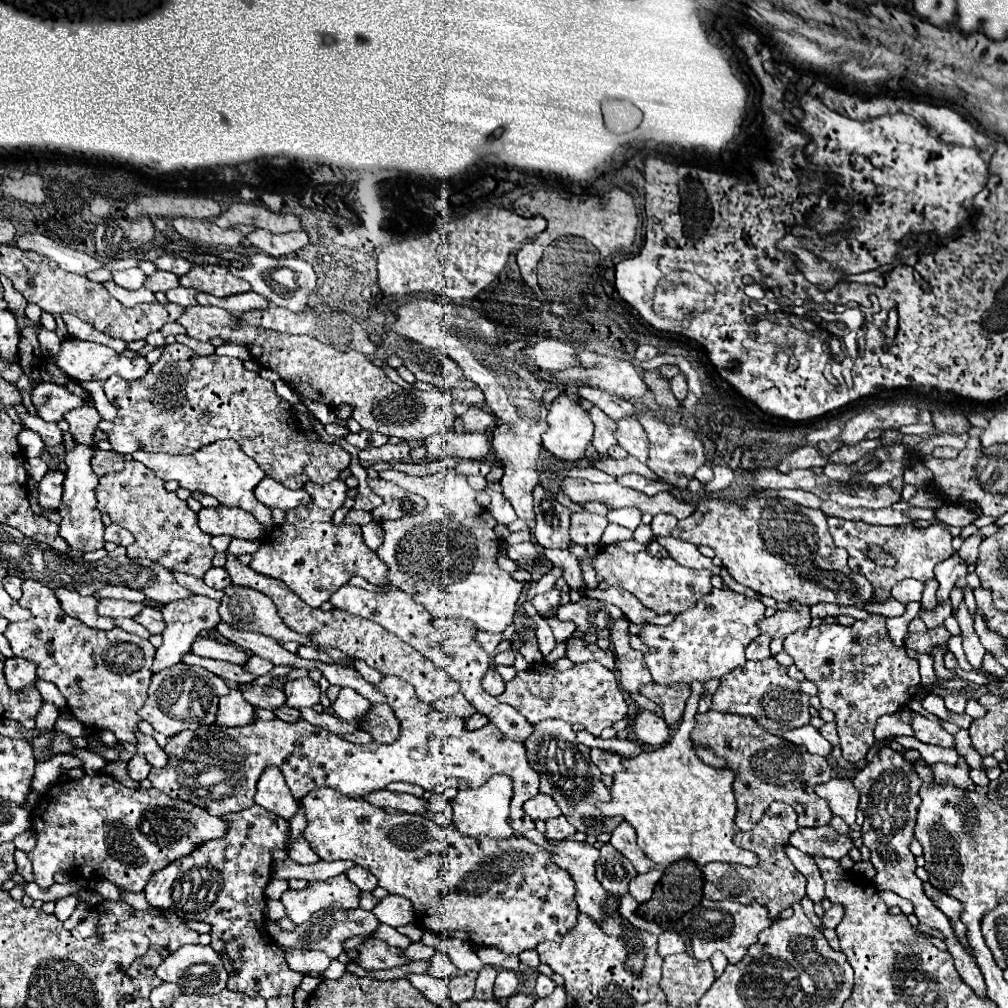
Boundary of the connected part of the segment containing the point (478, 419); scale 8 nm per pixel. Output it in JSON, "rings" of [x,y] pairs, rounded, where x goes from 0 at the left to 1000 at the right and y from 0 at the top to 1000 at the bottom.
{"rings":[[[466,404],[462,408],[462,412],[458,412],[458,424],[460,424],[460,428],[482,430],[484,426],[492,426],[496,422],[498,422],[498,418],[494,414],[490,414],[488,410],[482,410],[476,404]]]}

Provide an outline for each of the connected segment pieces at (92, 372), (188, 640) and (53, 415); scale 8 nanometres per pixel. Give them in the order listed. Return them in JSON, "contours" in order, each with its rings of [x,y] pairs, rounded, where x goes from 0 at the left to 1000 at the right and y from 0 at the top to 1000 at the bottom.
{"contours":[[[[65,336],[62,338],[62,348],[54,354],[54,360],[73,378],[105,378],[111,372],[119,372],[121,376],[139,376],[145,372],[149,366],[149,360],[143,354],[125,354],[115,350],[113,346],[99,342],[99,340],[87,340],[87,338],[77,338],[77,336]]],[[[188,590],[187,594],[171,596],[171,598],[163,600],[161,602],[161,612],[163,612],[163,618],[165,618],[165,624],[161,628],[163,638],[155,646],[151,666],[161,666],[165,662],[171,662],[173,658],[179,658],[183,648],[188,646],[188,640],[198,630],[198,626],[206,626],[206,624],[210,624],[212,620],[218,618],[216,602],[218,602],[216,596],[212,596],[208,592],[200,592],[200,590]]],[[[38,380],[32,386],[32,402],[36,404],[36,412],[44,418],[60,418],[65,408],[81,404],[83,396],[79,392],[69,390],[63,382],[58,380]]]]}

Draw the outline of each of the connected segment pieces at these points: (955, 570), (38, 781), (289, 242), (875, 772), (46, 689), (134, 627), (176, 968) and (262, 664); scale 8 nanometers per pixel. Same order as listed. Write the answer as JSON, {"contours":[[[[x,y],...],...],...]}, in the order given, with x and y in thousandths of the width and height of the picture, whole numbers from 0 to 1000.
{"contours":[[[[946,549],[944,553],[940,553],[938,557],[935,557],[933,561],[929,561],[927,572],[929,572],[931,578],[933,578],[931,588],[929,588],[931,596],[940,596],[940,594],[942,594],[940,590],[942,590],[948,574],[958,572],[958,568],[960,568],[960,561],[958,561],[948,549]]],[[[56,749],[56,751],[52,751],[52,755],[37,757],[31,781],[44,789],[52,779],[58,776],[63,763],[71,763],[71,761],[79,761],[79,759],[81,757],[73,749]]],[[[252,227],[246,233],[246,239],[254,247],[258,247],[270,255],[282,255],[282,253],[288,253],[288,251],[294,251],[296,247],[300,247],[306,241],[306,233],[304,233],[304,229],[272,233],[264,227]]],[[[875,741],[873,747],[855,765],[851,765],[851,769],[847,771],[847,781],[853,787],[853,803],[859,809],[857,818],[855,818],[855,834],[865,846],[863,854],[869,862],[869,868],[865,874],[869,876],[871,882],[881,882],[901,892],[907,898],[907,908],[911,910],[913,916],[919,916],[921,920],[927,920],[938,928],[938,938],[946,949],[948,963],[952,965],[956,975],[964,979],[964,983],[970,989],[978,989],[976,969],[968,957],[968,951],[962,949],[958,941],[950,936],[940,910],[933,906],[927,900],[927,896],[917,888],[915,874],[907,868],[909,856],[907,856],[907,848],[903,846],[901,838],[907,832],[907,818],[909,818],[909,807],[911,807],[909,801],[913,799],[913,791],[911,791],[913,771],[907,767],[905,757],[899,755],[895,747],[889,747],[883,741]]],[[[38,672],[34,682],[40,686],[40,689],[42,689],[42,693],[44,693],[44,695],[54,697],[58,703],[63,703],[63,701],[65,701],[65,693],[63,693],[63,689],[58,686],[58,682],[56,682],[54,678],[44,676],[44,674],[40,674],[40,672]]],[[[115,613],[113,615],[115,622],[120,623],[128,628],[133,628],[143,634],[148,634],[149,627],[141,622],[141,620],[135,618],[130,613]]],[[[183,938],[159,955],[155,967],[177,975],[185,987],[214,987],[226,975],[226,965],[208,938]]],[[[248,652],[242,662],[244,662],[248,668],[252,668],[252,670],[264,670],[264,668],[270,666],[272,660],[270,660],[270,656],[262,656],[260,652]]]]}

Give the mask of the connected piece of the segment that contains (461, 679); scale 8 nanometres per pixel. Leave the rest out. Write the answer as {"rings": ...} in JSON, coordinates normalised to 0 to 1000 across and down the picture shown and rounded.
{"rings":[[[339,580],[329,592],[327,598],[331,604],[345,606],[349,610],[357,610],[361,614],[369,614],[371,618],[379,620],[383,626],[395,630],[399,636],[409,640],[413,646],[417,646],[423,654],[427,654],[433,662],[442,664],[442,668],[456,678],[456,686],[460,691],[472,701],[474,707],[482,709],[486,717],[490,717],[502,731],[510,735],[522,735],[522,731],[528,729],[528,719],[506,699],[496,697],[492,691],[484,689],[476,676],[480,668],[486,662],[486,650],[476,644],[472,636],[472,620],[464,614],[454,614],[454,612],[442,612],[442,614],[433,614],[429,612],[417,598],[413,598],[405,588],[397,584],[387,584],[383,588],[373,588],[373,586],[363,586],[351,580]]]}

